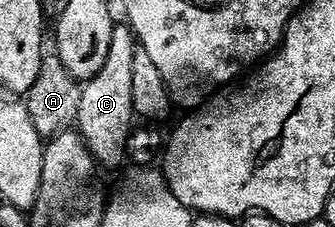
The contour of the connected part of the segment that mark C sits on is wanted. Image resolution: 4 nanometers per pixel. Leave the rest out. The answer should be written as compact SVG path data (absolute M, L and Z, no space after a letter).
M116 24L113 36L109 40L109 56L105 56L105 64L81 86L81 100L77 104L77 116L74 125L88 152L100 167L115 166L125 158L127 138L133 129L133 87L132 69L133 52L137 49L137 39L126 24Z

